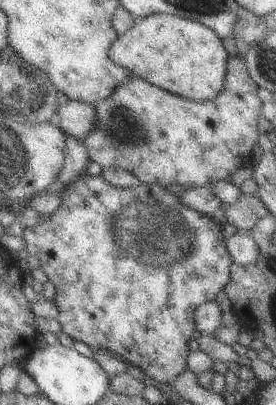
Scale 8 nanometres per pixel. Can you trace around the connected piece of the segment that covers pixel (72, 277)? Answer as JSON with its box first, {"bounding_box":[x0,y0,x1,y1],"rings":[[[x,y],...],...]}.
{"bounding_box":[22,171,231,386],"rings":[[[86,171],[78,177],[77,181],[72,181],[70,185],[64,187],[64,190],[60,189],[57,194],[62,199],[62,203],[56,209],[56,213],[52,213],[48,221],[41,221],[32,228],[25,228],[22,239],[26,244],[24,249],[28,251],[29,255],[38,258],[40,267],[44,269],[49,281],[55,285],[56,293],[53,302],[59,309],[57,320],[60,322],[62,331],[73,340],[98,347],[100,351],[118,357],[126,363],[140,366],[145,375],[154,381],[174,386],[177,376],[189,369],[186,365],[188,354],[191,352],[188,341],[192,339],[192,333],[195,330],[196,308],[201,303],[214,300],[218,292],[222,291],[230,281],[228,267],[231,260],[227,257],[225,239],[221,229],[221,223],[224,220],[219,214],[208,216],[198,213],[192,207],[182,205],[180,197],[168,191],[166,187],[161,187],[158,183],[154,183],[154,185],[141,183],[132,189],[120,189],[120,187],[110,185],[101,175],[98,177],[88,175]]]}

